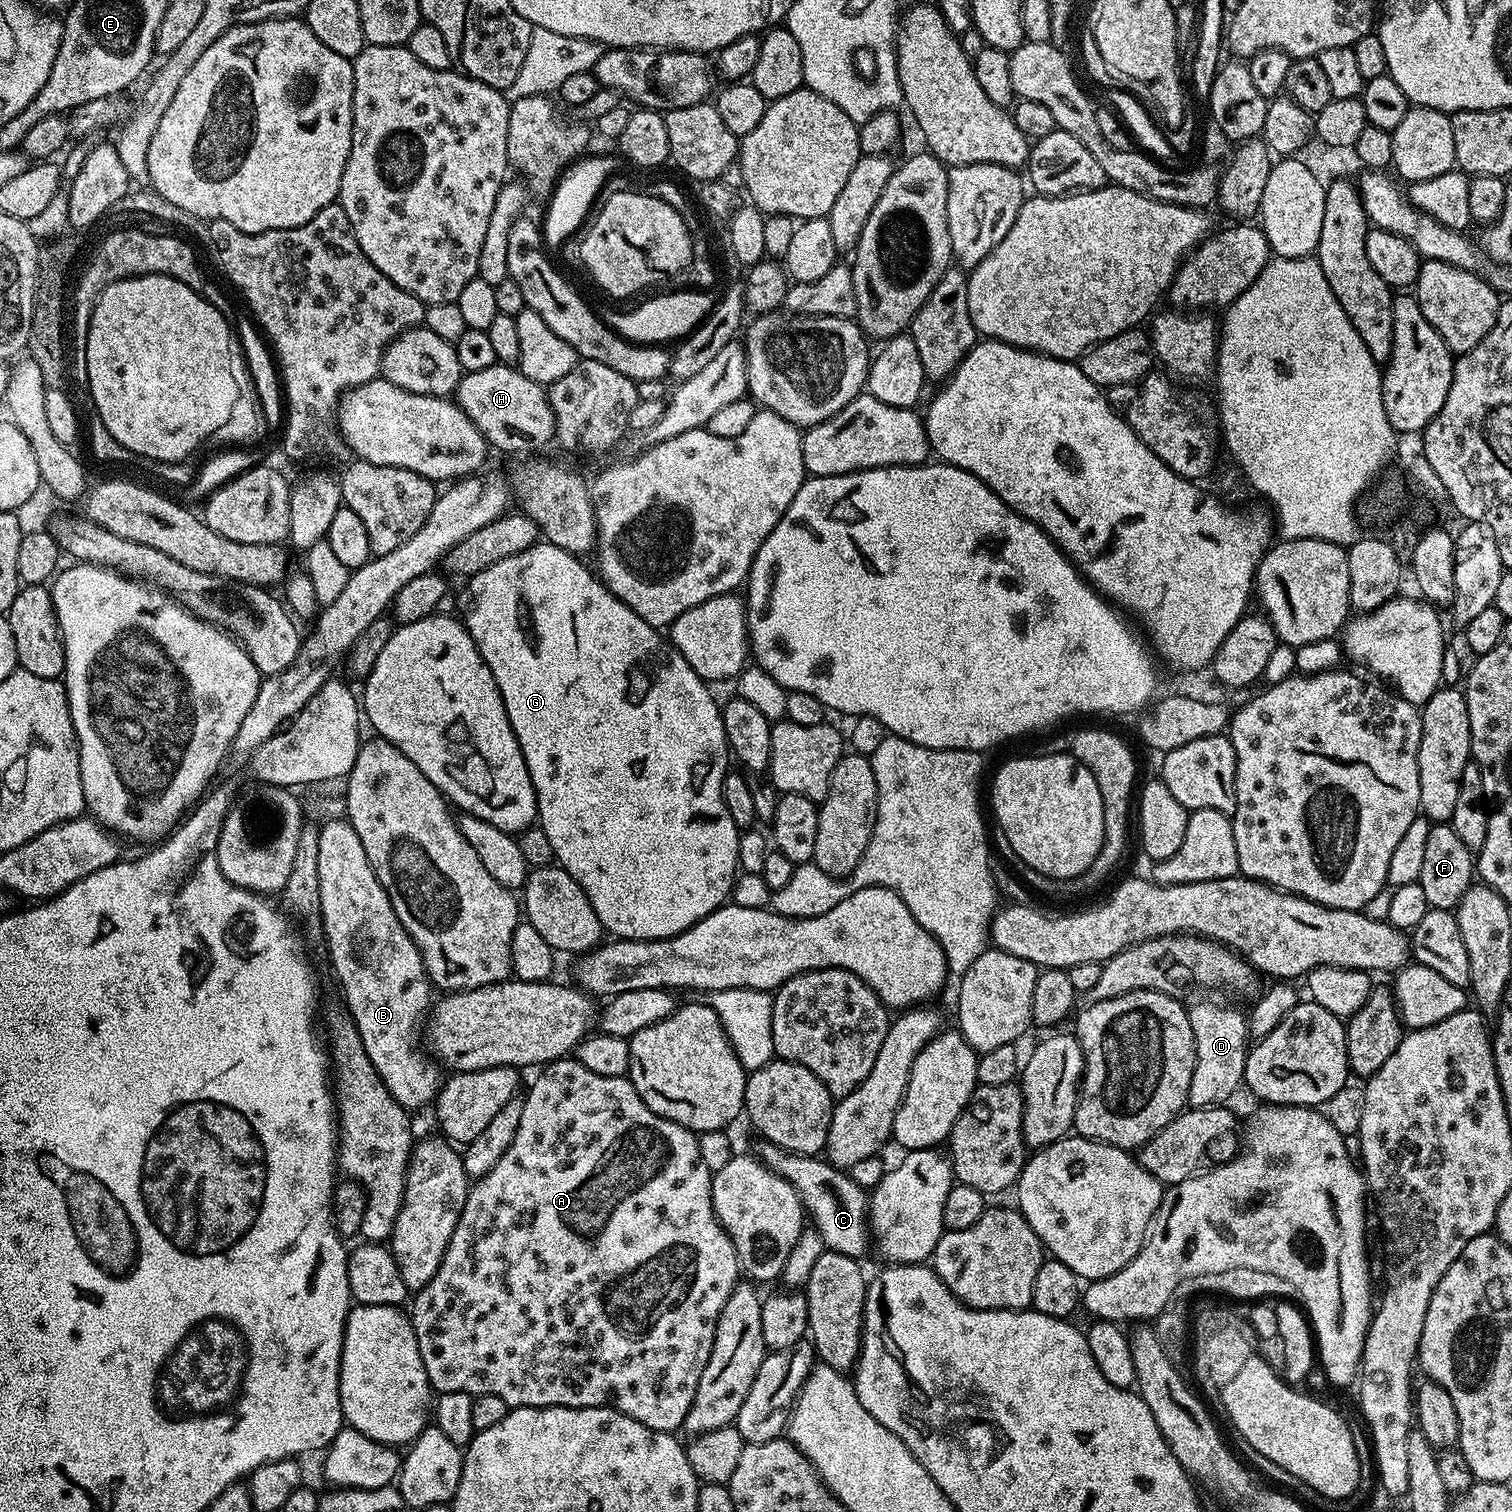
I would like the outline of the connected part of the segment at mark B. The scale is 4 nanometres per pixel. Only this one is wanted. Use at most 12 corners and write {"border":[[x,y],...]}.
{"border":[[354,826],[318,834],[328,960],[366,1058],[405,1110],[442,1068],[420,951]]}

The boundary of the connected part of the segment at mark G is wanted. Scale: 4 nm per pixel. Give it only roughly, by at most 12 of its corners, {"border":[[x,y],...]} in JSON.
{"border":[[579,555],[465,583],[605,933],[731,897],[721,705]]}

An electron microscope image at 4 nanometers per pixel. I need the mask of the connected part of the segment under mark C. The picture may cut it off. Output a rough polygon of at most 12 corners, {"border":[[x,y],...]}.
{"border":[[763,1138],[756,1159],[794,1186],[825,1249],[863,1257],[869,1193],[819,1155]]}

